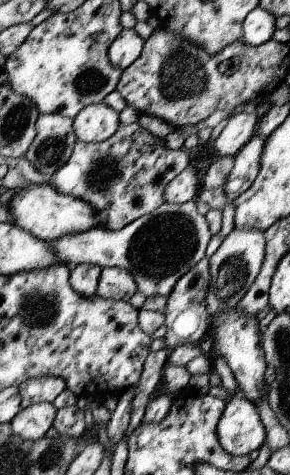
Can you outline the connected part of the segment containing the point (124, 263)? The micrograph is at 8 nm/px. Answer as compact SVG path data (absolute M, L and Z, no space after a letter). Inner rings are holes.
M197 200L182 204L163 202L151 213L138 217L119 231L91 228L76 234L62 235L58 240L47 240L50 249L70 267L93 264L100 268L120 267L128 271L145 297L168 295L176 281L205 258L211 239L209 224L196 208Z

